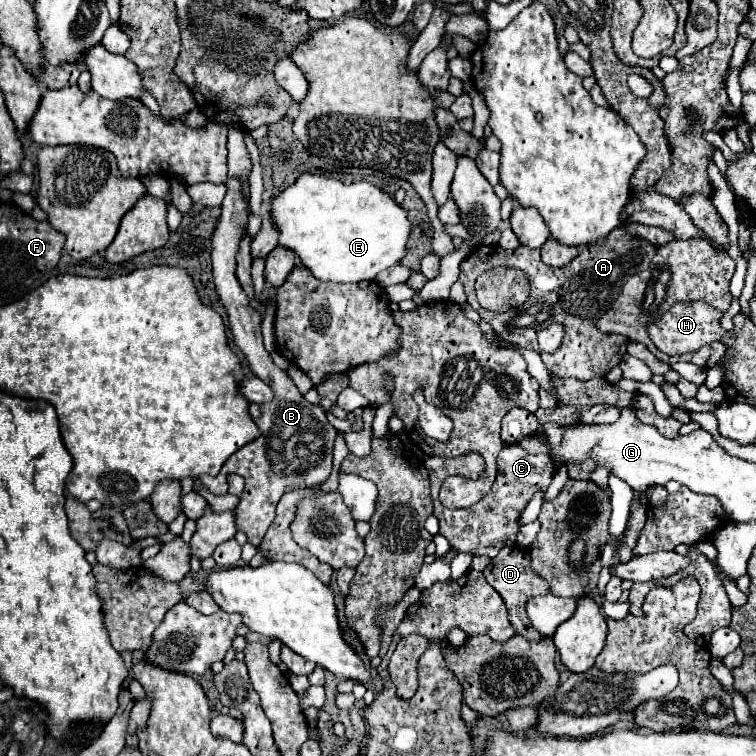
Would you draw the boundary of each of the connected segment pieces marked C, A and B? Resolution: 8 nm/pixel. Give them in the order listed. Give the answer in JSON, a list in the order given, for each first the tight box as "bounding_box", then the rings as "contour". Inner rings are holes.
[{"bounding_box":[426,438,554,558],"contour":[[[526,438],[526,440],[520,440],[512,446],[504,446],[500,450],[500,456],[498,456],[498,474],[496,474],[496,480],[490,488],[490,492],[484,496],[484,500],[476,502],[476,506],[472,508],[466,508],[466,510],[448,510],[440,504],[438,500],[438,490],[442,486],[442,482],[448,478],[448,466],[446,466],[446,460],[444,458],[428,458],[426,462],[426,470],[428,470],[428,476],[430,476],[430,486],[432,486],[432,502],[434,502],[434,516],[438,518],[440,522],[440,534],[450,542],[452,548],[456,548],[458,552],[468,552],[472,556],[488,556],[488,558],[494,558],[504,546],[516,546],[516,534],[518,534],[518,528],[520,528],[520,514],[524,510],[524,506],[528,504],[528,500],[534,496],[536,490],[546,490],[548,484],[552,482],[554,478],[554,464],[548,456],[548,448],[542,444],[542,440],[538,438]]]},{"bounding_box":[460,228,656,380],"contour":[[[614,228],[612,236],[604,240],[604,244],[588,244],[572,262],[568,262],[562,268],[552,268],[546,266],[540,260],[540,250],[538,248],[516,248],[516,250],[502,250],[496,244],[492,246],[482,246],[476,248],[462,264],[460,264],[460,282],[464,286],[468,304],[486,320],[494,332],[522,348],[538,350],[538,332],[550,326],[552,322],[564,324],[564,340],[560,348],[554,354],[542,354],[542,360],[548,368],[548,372],[560,378],[578,378],[578,380],[590,380],[596,376],[606,376],[606,372],[620,364],[622,354],[626,352],[628,340],[620,334],[604,334],[596,328],[596,320],[612,306],[616,300],[624,280],[628,276],[642,272],[648,268],[652,256],[656,254],[656,246],[628,236],[622,228]],[[494,266],[506,266],[506,268],[516,268],[522,270],[530,278],[530,296],[522,304],[522,308],[508,310],[504,314],[488,312],[478,304],[476,300],[475,282],[476,278],[484,272],[484,268],[494,268]]]},{"bounding_box":[200,178,336,546],"contour":[[[230,178],[226,182],[226,186],[228,186],[228,192],[222,202],[220,224],[214,230],[212,256],[210,256],[216,294],[226,308],[228,326],[234,336],[234,344],[246,354],[252,374],[258,376],[262,382],[266,382],[272,388],[274,398],[268,404],[260,404],[260,418],[256,418],[256,424],[262,434],[256,440],[252,440],[252,444],[246,444],[240,452],[236,452],[236,456],[232,456],[222,466],[222,470],[216,478],[210,478],[208,474],[204,474],[200,478],[202,478],[204,486],[216,494],[224,494],[226,474],[240,474],[246,480],[244,496],[240,498],[240,504],[236,508],[236,512],[238,512],[236,524],[238,524],[238,530],[246,532],[250,544],[260,546],[268,526],[272,524],[272,520],[276,516],[276,504],[278,504],[278,498],[282,496],[282,492],[306,488],[312,484],[322,484],[330,476],[336,428],[326,420],[326,414],[320,406],[310,404],[298,392],[294,382],[272,362],[270,354],[266,352],[266,348],[262,344],[262,334],[260,334],[262,316],[258,310],[254,310],[250,306],[250,298],[240,288],[236,274],[234,274],[234,268],[236,268],[234,256],[238,252],[238,242],[242,240],[242,232],[244,232],[242,228],[248,222],[248,204],[244,200],[242,184],[238,180]]]}]

